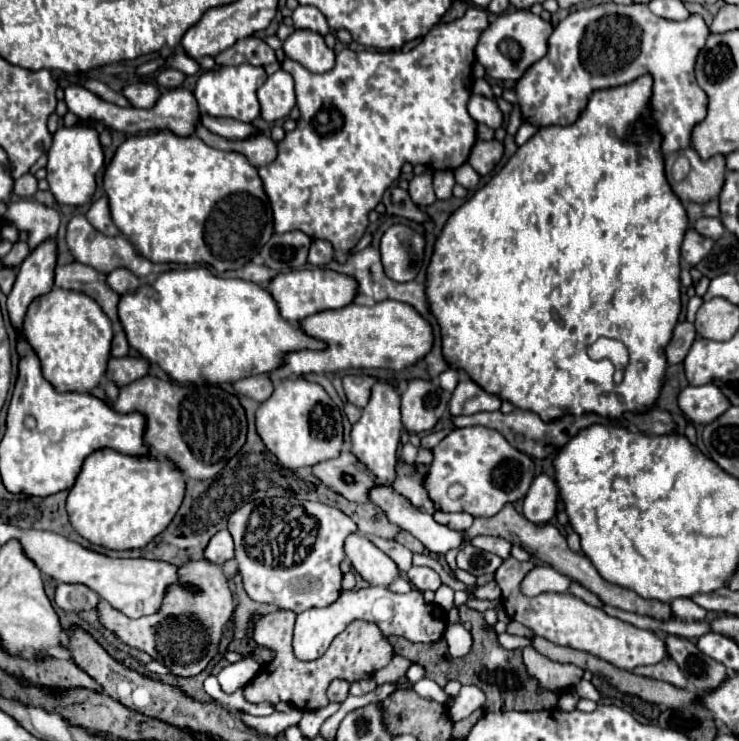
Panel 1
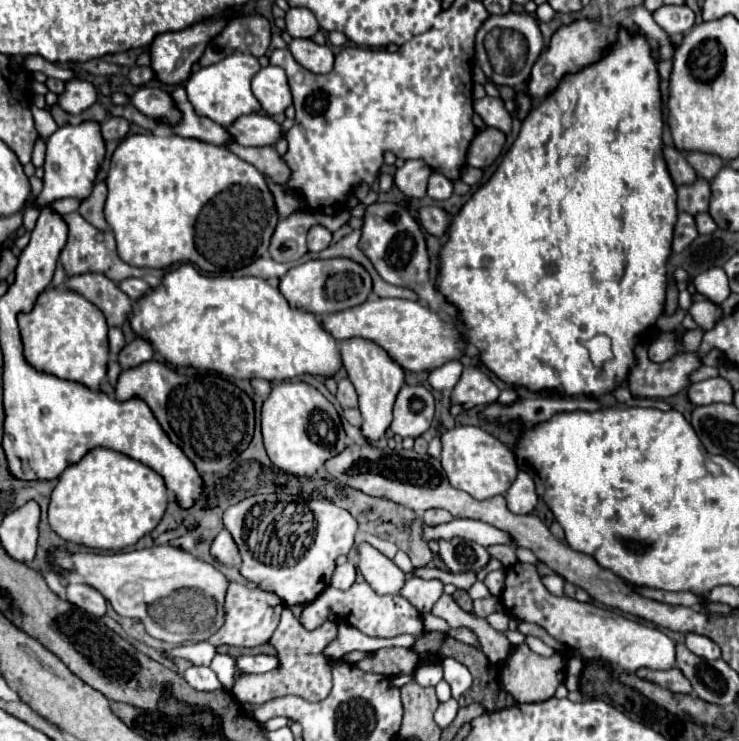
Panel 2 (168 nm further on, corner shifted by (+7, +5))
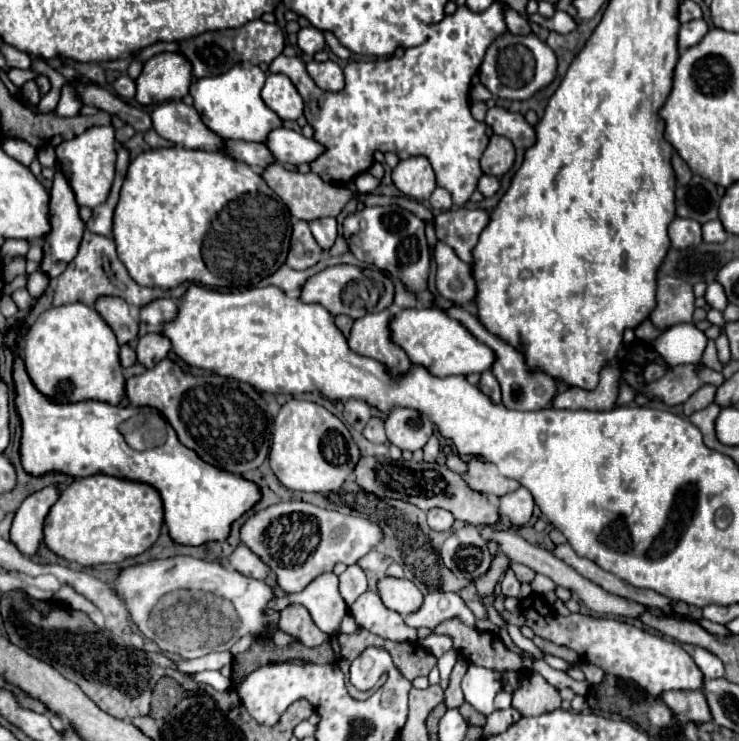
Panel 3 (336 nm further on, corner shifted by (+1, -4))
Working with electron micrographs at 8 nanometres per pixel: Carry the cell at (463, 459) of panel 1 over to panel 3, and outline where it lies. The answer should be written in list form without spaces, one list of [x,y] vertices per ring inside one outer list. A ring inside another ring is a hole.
[[[478,456],[468,458],[466,472],[462,474],[462,478],[470,486],[470,490],[478,490],[478,494],[496,496],[496,498],[502,498],[520,488],[520,484],[516,480],[498,474],[498,470],[492,462],[486,462]]]

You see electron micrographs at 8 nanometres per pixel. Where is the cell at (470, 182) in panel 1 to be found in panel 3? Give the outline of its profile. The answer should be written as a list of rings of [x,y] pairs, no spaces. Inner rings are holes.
[[[482,176],[478,182],[478,190],[482,192],[482,196],[494,196],[498,188],[500,188],[500,182],[494,176]]]

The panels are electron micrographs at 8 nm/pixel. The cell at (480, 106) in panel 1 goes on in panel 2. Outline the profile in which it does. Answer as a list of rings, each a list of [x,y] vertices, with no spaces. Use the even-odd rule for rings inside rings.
[[[482,97],[474,101],[474,111],[488,127],[496,127],[504,133],[512,131],[512,115],[506,111],[500,97]]]

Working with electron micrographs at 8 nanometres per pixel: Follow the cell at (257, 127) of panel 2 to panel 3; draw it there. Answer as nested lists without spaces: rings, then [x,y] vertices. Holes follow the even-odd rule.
[[[284,126],[272,130],[264,144],[270,148],[280,164],[296,166],[302,162],[312,162],[322,154],[322,146],[318,142],[314,142],[312,138],[304,138],[302,134]]]

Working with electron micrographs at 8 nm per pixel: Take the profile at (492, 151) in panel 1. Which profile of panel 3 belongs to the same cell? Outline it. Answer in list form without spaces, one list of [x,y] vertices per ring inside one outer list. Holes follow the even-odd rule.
[[[492,136],[490,144],[480,160],[482,172],[500,178],[502,174],[506,174],[512,168],[512,164],[514,164],[512,142],[508,138],[502,138],[502,136]]]

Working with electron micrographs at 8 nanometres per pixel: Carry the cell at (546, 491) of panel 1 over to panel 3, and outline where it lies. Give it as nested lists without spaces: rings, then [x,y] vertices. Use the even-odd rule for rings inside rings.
[[[520,486],[516,492],[512,494],[506,494],[500,498],[500,512],[502,516],[508,516],[512,524],[516,526],[524,526],[530,518],[532,518],[532,512],[534,512],[534,498],[532,494]]]

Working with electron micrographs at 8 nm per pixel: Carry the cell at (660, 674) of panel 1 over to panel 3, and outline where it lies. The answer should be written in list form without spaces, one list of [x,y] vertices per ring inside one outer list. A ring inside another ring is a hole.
[[[666,690],[660,700],[682,720],[682,722],[706,722],[710,720],[710,708],[702,690]]]

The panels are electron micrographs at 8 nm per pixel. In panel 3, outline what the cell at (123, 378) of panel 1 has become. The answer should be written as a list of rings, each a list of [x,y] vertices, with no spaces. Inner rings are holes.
[[[146,334],[140,338],[138,348],[136,348],[138,364],[144,368],[154,368],[164,356],[168,356],[168,352],[170,352],[168,338],[160,336],[160,334]],[[164,348],[166,348],[166,352],[164,352]]]

